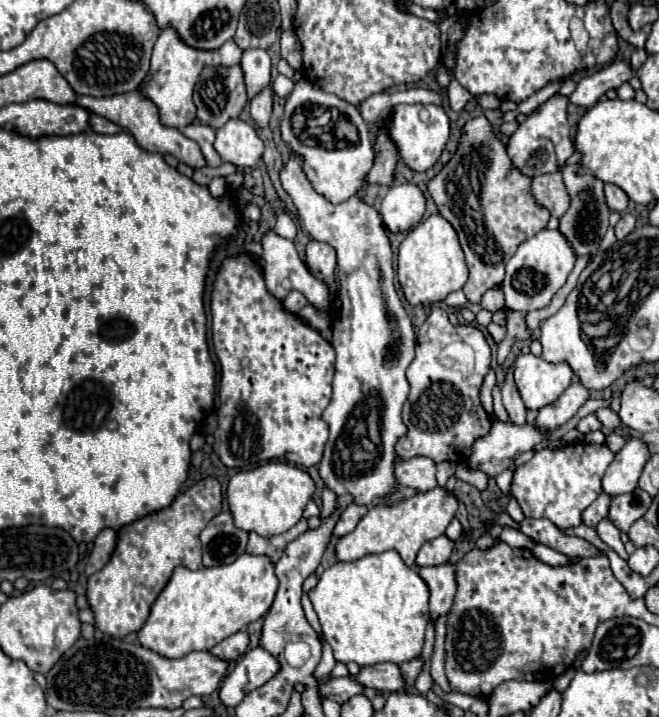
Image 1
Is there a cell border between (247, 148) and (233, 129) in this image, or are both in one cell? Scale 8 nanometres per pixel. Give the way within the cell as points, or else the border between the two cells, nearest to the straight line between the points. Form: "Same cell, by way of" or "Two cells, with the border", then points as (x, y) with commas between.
Same cell, by way of (242, 134)

